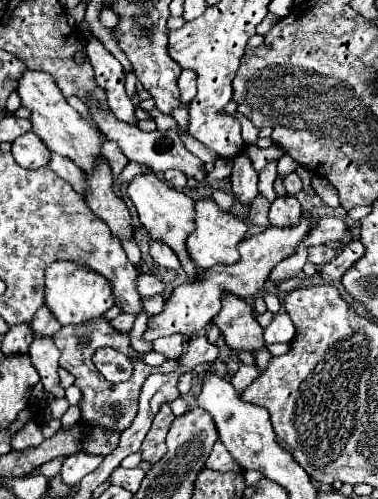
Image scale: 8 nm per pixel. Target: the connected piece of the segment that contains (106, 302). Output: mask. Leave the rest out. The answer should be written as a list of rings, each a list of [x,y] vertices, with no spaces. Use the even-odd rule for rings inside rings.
[[[60,259],[50,263],[46,269],[46,305],[52,309],[60,325],[84,323],[88,319],[102,317],[114,305],[114,295],[110,283],[102,275],[92,273],[92,269],[82,263]]]

